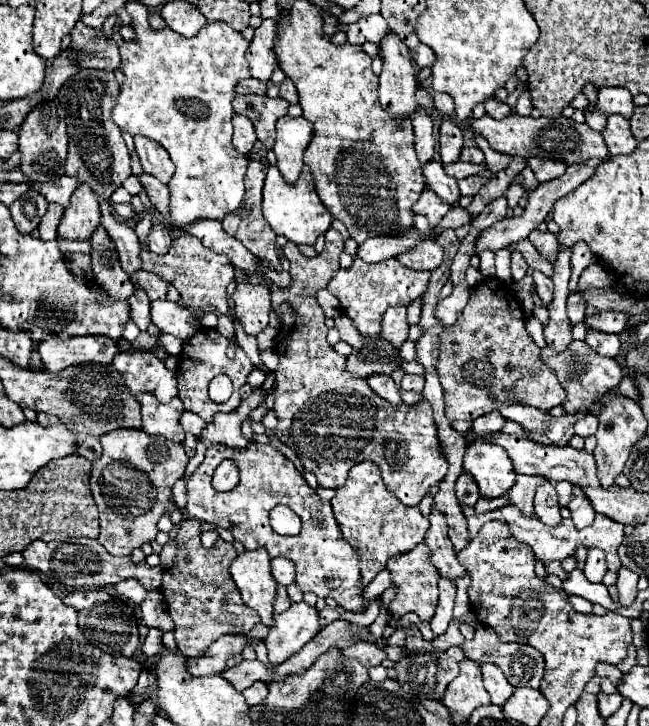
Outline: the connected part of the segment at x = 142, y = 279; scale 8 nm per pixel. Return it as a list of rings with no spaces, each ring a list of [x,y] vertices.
[[[139,269],[139,271],[135,271],[135,273],[131,273],[131,275],[129,275],[129,281],[131,281],[133,285],[141,287],[141,289],[149,295],[149,299],[151,299],[151,301],[155,301],[155,299],[165,299],[167,283],[165,283],[163,279],[159,279],[157,275],[153,275],[153,273],[149,273],[149,271]]]

